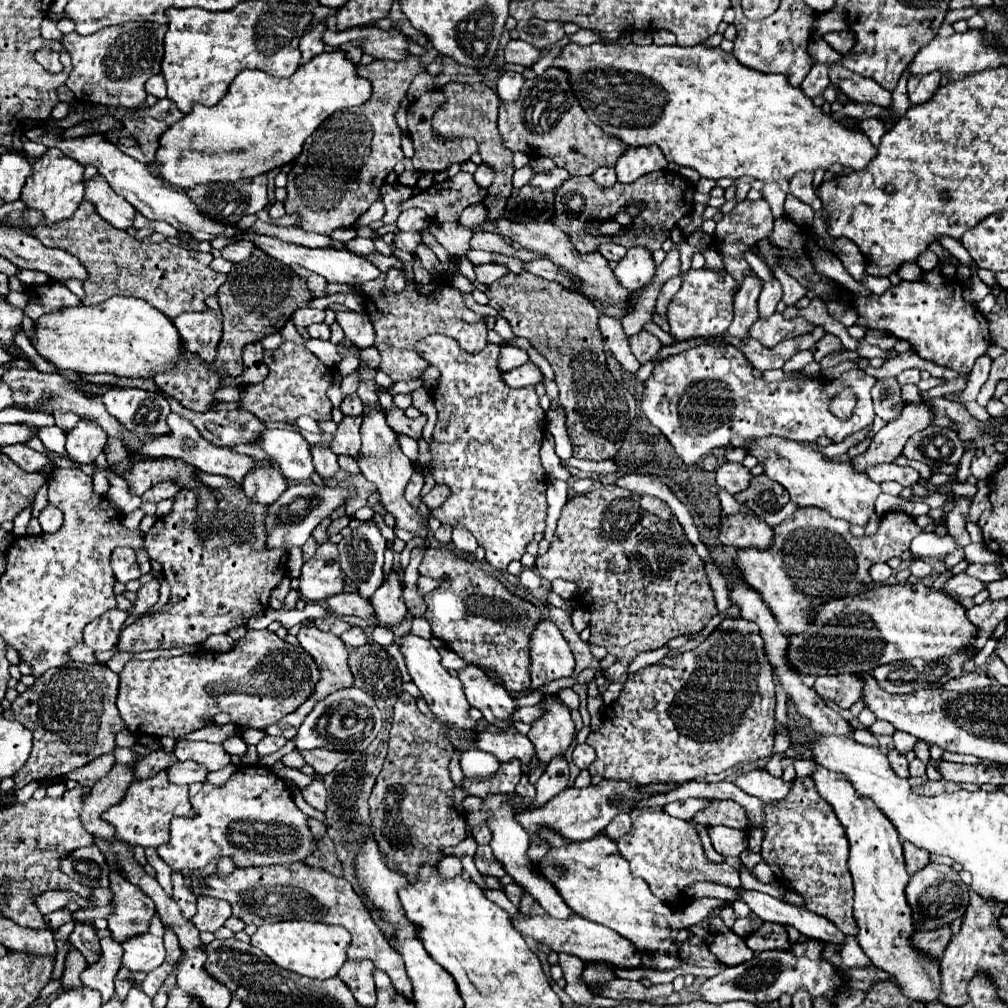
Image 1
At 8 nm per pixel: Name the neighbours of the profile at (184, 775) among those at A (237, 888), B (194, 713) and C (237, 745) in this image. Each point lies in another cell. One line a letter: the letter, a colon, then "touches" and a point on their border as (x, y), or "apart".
A: apart
B: apart
C: apart

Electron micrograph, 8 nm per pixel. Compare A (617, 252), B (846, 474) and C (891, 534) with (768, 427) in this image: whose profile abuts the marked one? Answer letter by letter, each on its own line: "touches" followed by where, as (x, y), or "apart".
A: apart
B: touches (766, 436)
C: apart

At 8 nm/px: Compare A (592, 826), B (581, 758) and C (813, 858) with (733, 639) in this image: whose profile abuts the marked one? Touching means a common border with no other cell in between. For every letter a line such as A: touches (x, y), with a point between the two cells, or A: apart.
A: touches (625, 779)
B: touches (594, 751)
C: touches (688, 781)

